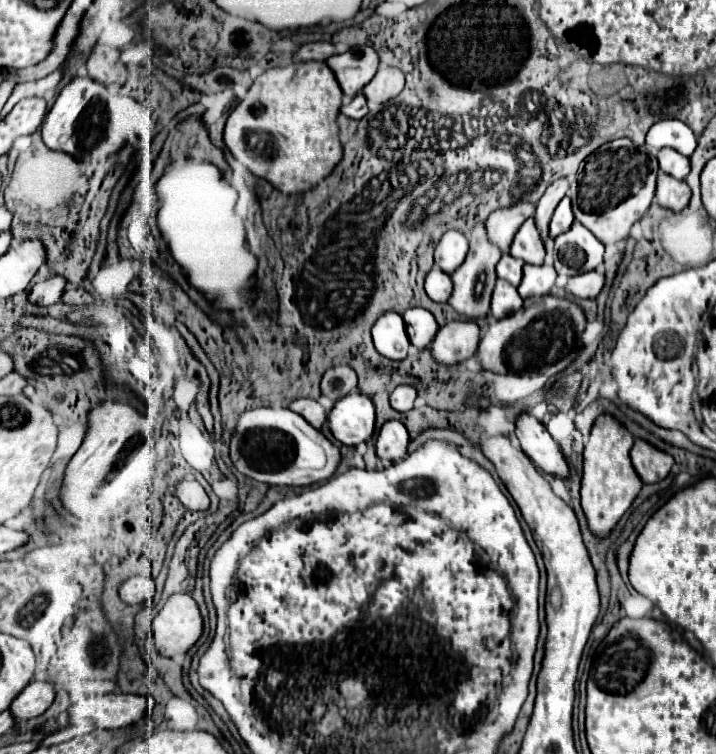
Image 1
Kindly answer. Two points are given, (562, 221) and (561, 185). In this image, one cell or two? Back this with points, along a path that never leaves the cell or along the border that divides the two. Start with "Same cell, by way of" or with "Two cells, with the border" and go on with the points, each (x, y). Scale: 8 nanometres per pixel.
Two cells, with the border (553, 239), (549, 237), (549, 225), (554, 210), (562, 201), (562, 198), (569, 194)

